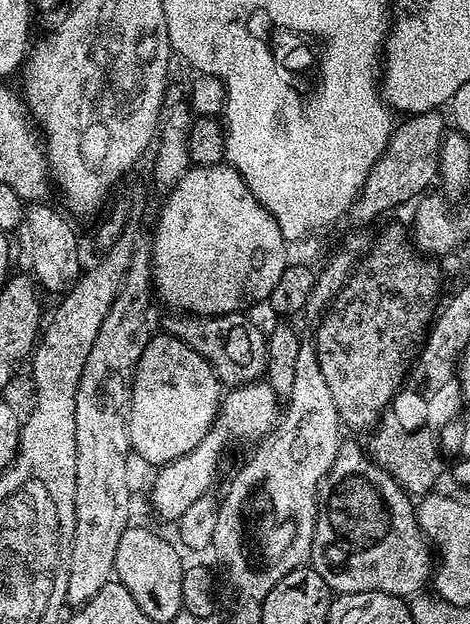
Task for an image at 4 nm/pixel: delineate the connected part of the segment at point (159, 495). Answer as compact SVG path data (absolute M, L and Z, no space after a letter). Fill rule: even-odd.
M265 379L250 382L249 385L239 385L231 388L223 396L220 402L218 416L214 419L214 425L188 451L188 455L180 455L180 459L170 461L161 466L154 477L154 486L150 489L150 501L154 504L154 509L170 523L177 522L188 507L200 499L201 496L211 492L214 480L218 477L218 456L229 447L233 441L250 441L257 443L275 428L280 417L280 397L272 391Z

